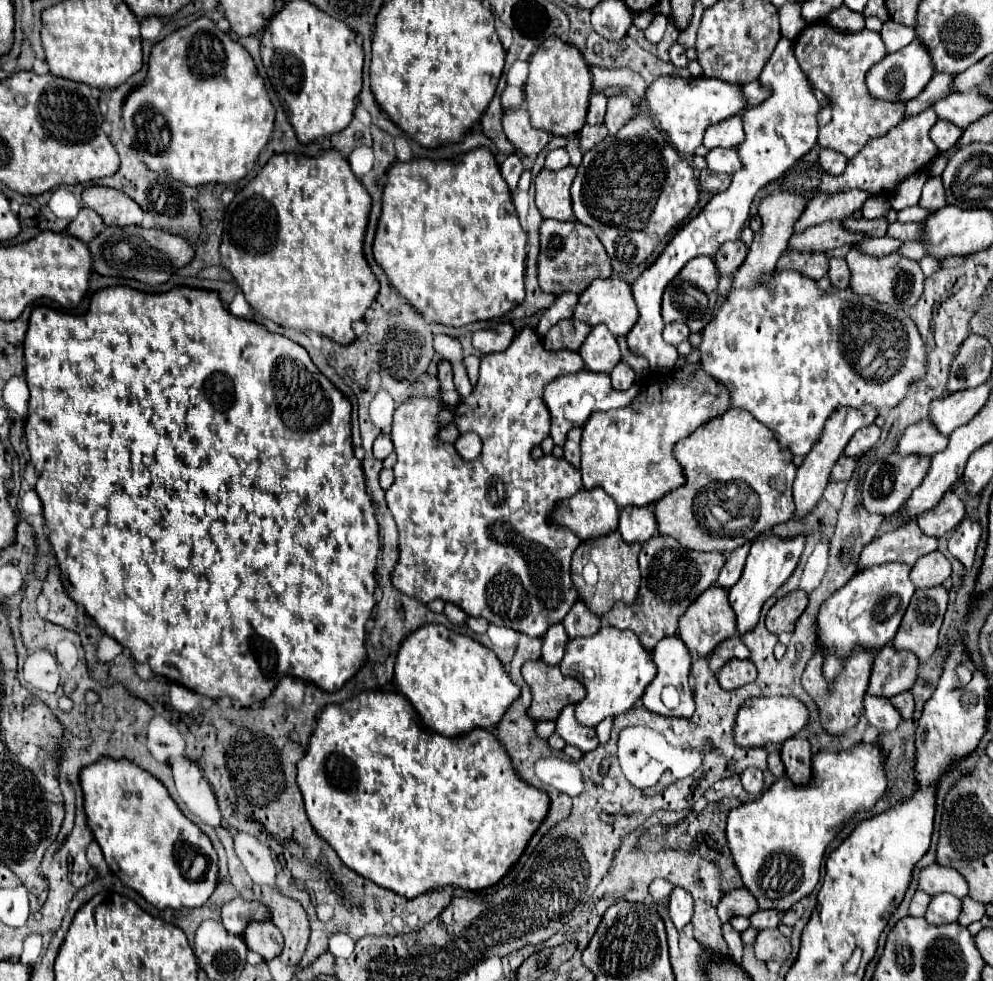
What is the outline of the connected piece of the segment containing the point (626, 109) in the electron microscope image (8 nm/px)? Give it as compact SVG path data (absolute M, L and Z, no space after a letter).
M613 95L613 97L609 97L607 115L605 115L603 125L607 127L609 135L615 135L615 133L619 133L619 129L621 129L633 115L635 115L635 107L631 105L631 101L629 101L625 95Z

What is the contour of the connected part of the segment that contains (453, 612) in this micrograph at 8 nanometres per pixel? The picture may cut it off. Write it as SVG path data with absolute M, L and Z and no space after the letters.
M455 603L445 605L445 615L451 623L457 623L457 625L463 625L465 619L467 619L467 613L461 607L455 607Z

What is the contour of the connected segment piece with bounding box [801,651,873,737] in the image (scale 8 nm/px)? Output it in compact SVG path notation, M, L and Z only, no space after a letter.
M819 651L809 659L805 673L801 677L803 689L807 691L807 695L815 701L819 715L821 715L821 727L833 735L839 737L851 729L855 729L855 725L859 723L859 717L863 713L863 695L867 691L867 683L869 683L869 671L873 665L873 655L867 655L867 651L855 651L855 655L851 655L845 663L845 671L841 677L837 677L837 681L833 685L825 685L823 673L821 673L821 661L823 655L819 655Z

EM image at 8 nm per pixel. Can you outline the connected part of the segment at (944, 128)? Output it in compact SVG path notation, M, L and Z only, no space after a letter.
M937 121L935 127L931 127L931 141L937 145L939 153L951 149L959 137L961 137L961 129L955 127L953 123Z

